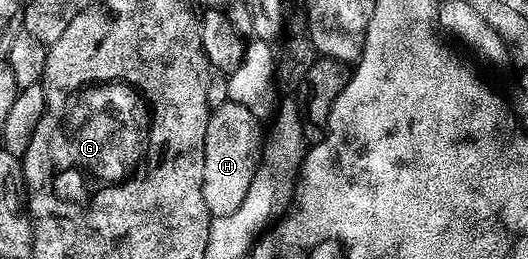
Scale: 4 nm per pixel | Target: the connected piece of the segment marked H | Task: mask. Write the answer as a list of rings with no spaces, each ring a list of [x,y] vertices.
[[[227,101],[212,109],[205,132],[205,167],[202,170],[202,194],[211,216],[227,217],[241,206],[252,182],[261,150],[259,122],[245,106]]]

